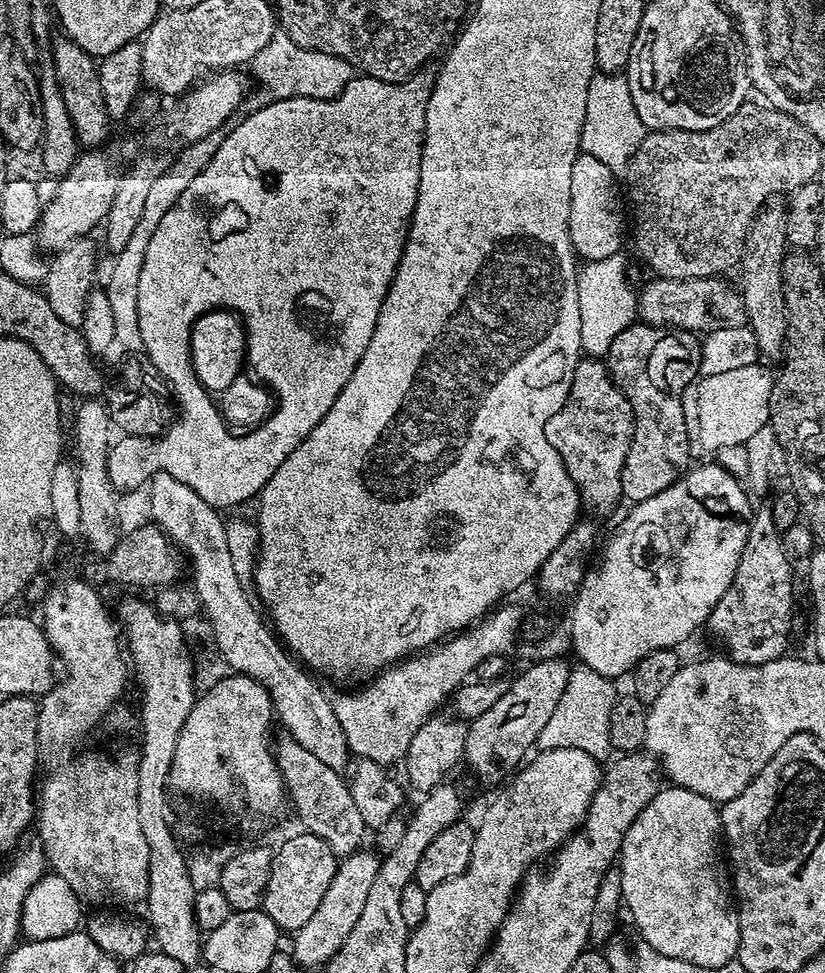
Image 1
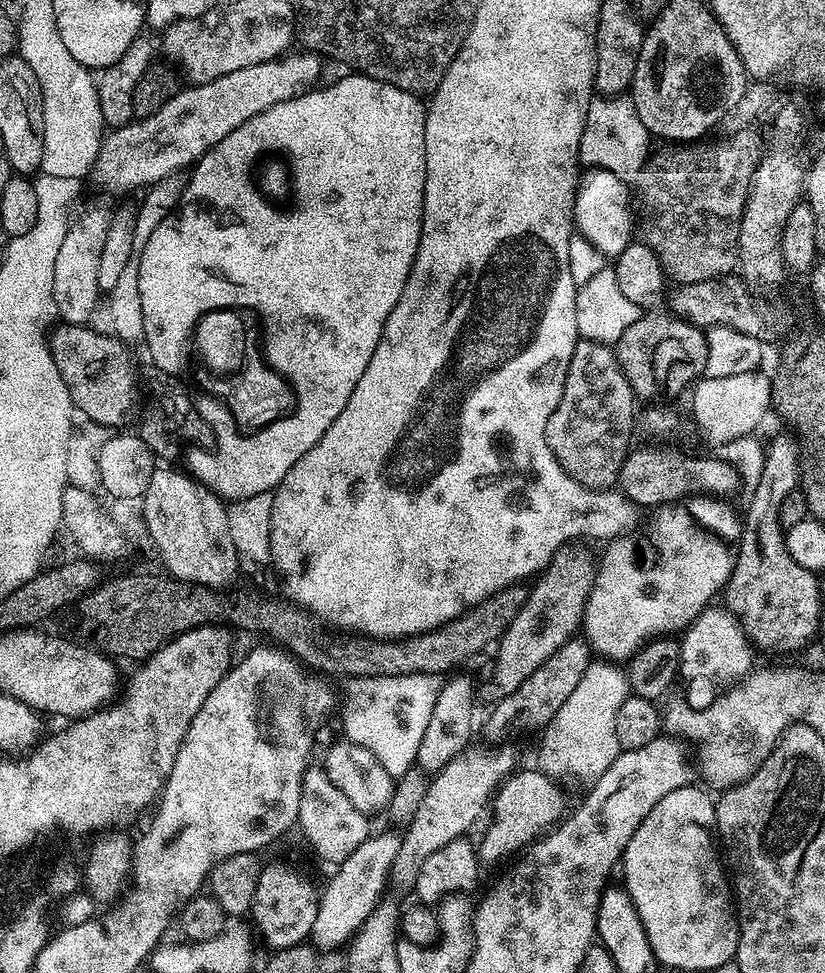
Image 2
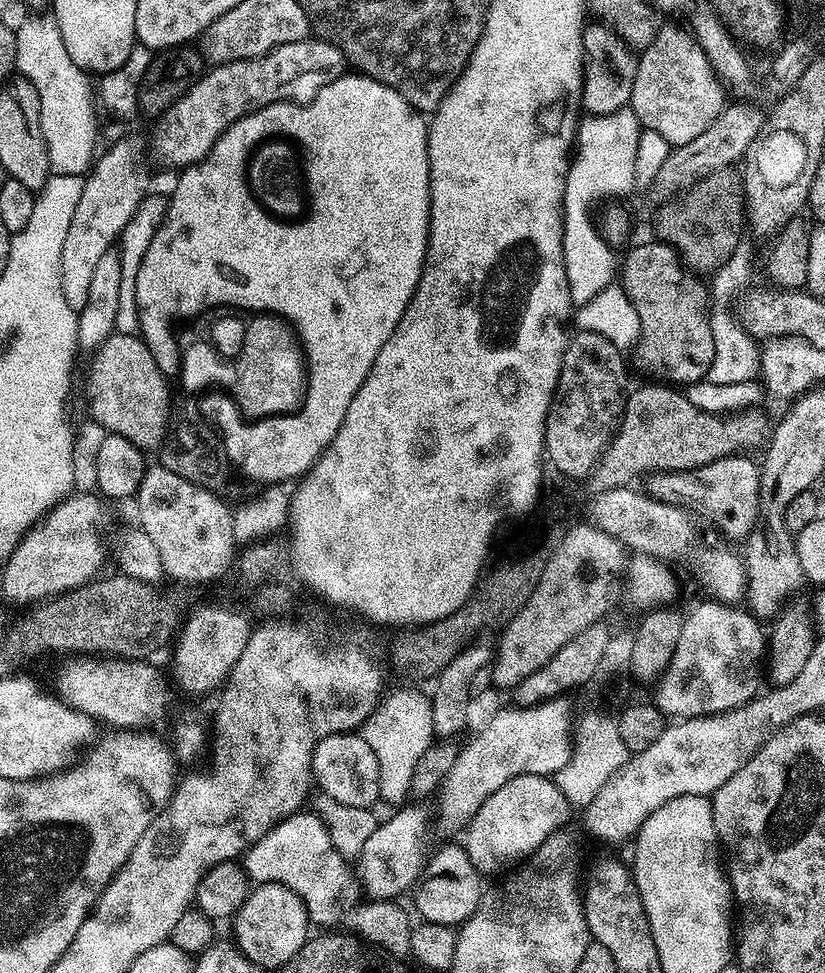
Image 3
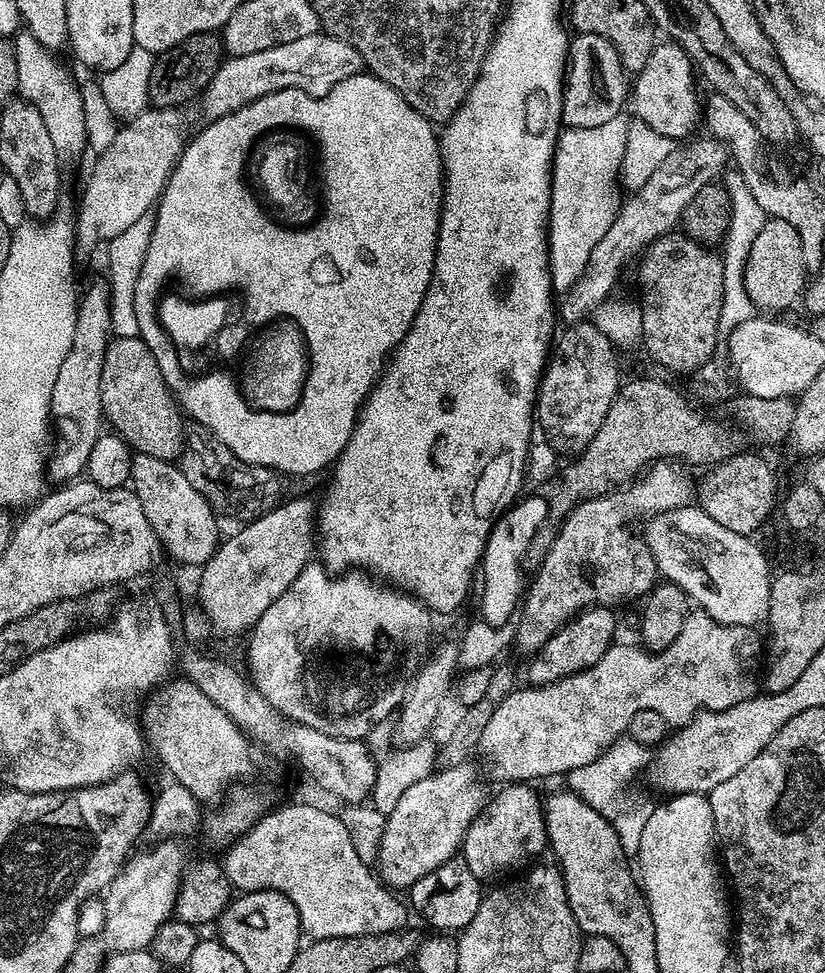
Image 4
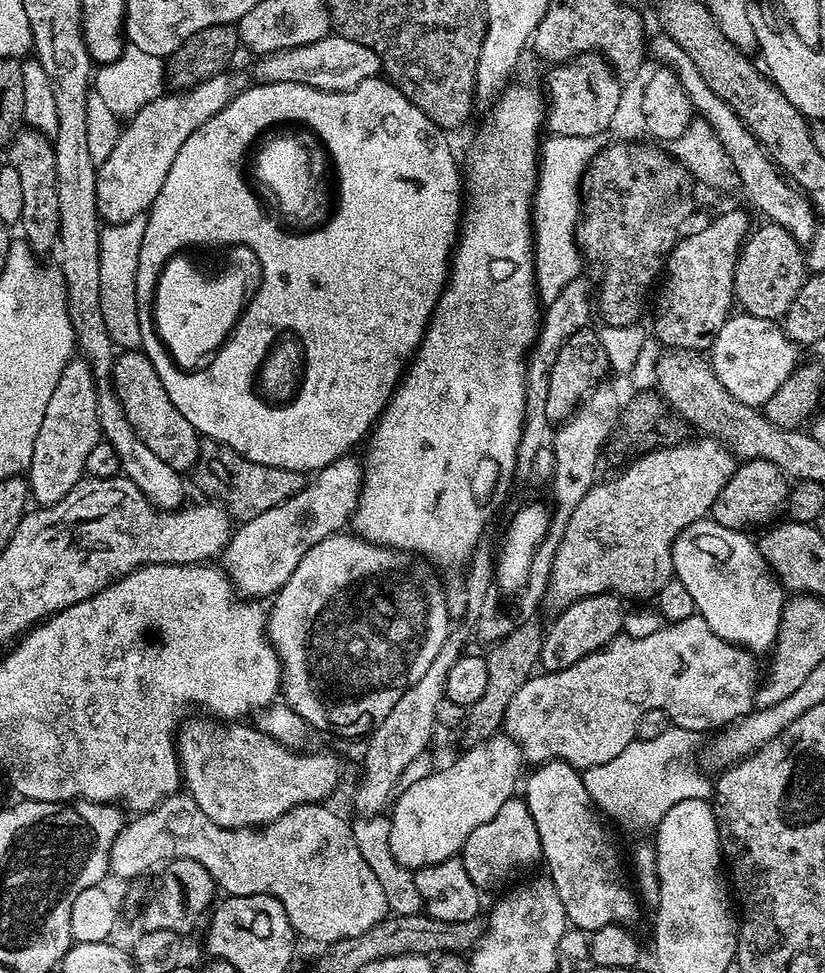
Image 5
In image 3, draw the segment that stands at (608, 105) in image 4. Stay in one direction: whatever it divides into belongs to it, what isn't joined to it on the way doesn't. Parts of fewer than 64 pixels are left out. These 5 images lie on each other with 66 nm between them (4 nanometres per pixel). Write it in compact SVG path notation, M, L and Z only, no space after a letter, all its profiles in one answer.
M592 22L584 30L584 85L580 103L585 113L601 116L625 107L632 99L637 53L620 33L603 22Z

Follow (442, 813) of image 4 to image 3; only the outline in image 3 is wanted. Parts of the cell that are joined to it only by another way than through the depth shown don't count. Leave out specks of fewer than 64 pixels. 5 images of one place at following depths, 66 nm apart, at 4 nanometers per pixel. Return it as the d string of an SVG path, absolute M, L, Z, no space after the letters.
M412 802L407 806L400 806L389 820L381 819L377 828L366 839L366 844L358 857L358 884L365 888L373 900L391 902L395 896L400 896L404 891L411 889L424 870L426 857L430 847L424 841L428 832L428 812L419 808L419 803Z

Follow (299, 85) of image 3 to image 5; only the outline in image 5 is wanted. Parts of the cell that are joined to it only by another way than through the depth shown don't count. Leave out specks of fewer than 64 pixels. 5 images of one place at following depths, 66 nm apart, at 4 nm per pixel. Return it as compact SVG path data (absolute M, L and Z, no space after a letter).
M335 34L324 36L318 42L272 52L269 56L259 57L255 62L255 79L259 83L298 82L327 92L348 92L362 82L379 77L382 72L378 54L374 54L370 46L350 42L350 38L342 38Z

